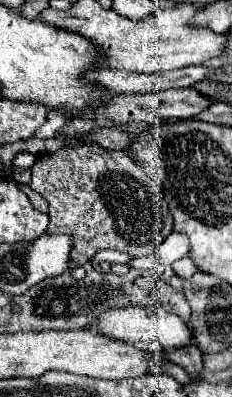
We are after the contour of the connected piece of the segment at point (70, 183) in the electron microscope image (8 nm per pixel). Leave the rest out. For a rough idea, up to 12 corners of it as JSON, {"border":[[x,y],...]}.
{"border":[[95,143],[39,155],[29,187],[77,265],[153,253],[161,185]]}

